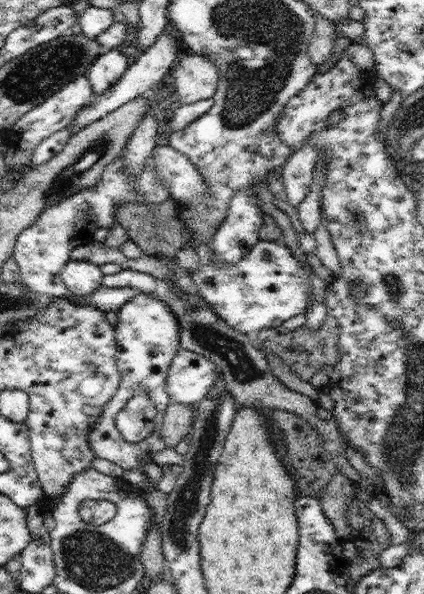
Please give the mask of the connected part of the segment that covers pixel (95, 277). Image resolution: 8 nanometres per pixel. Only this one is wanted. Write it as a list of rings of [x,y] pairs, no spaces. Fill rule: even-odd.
[[[68,260],[61,275],[70,295],[80,297],[89,296],[104,279],[99,265],[88,260]]]

